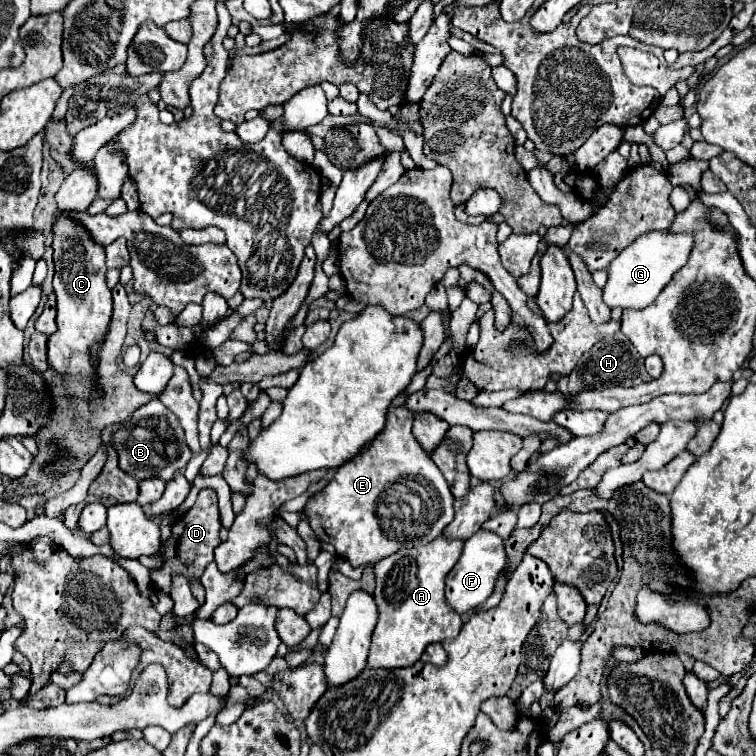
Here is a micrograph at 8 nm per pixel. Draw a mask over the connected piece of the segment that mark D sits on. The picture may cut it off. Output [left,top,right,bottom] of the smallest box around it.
[150,488,220,592]

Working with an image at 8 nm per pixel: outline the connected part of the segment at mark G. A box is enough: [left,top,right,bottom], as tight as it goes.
[604,230,692,308]

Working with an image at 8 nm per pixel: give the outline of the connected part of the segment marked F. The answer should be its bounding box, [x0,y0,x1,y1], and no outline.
[446,530,506,614]

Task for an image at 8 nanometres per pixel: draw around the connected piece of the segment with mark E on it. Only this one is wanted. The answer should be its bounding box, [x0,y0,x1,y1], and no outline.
[304,406,454,568]

